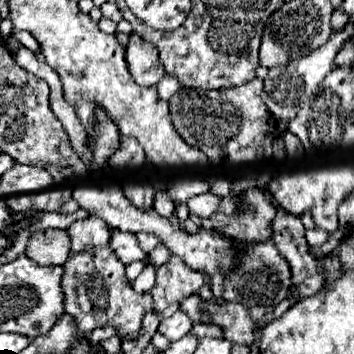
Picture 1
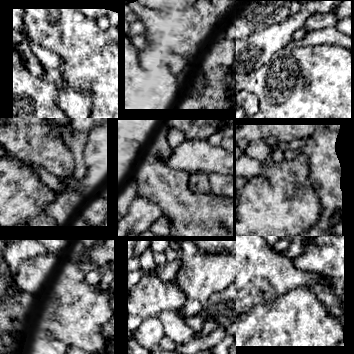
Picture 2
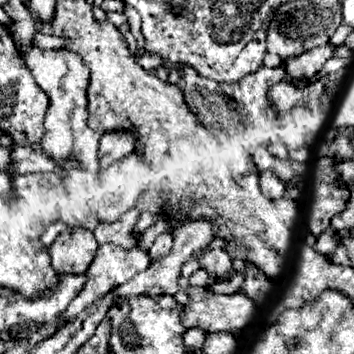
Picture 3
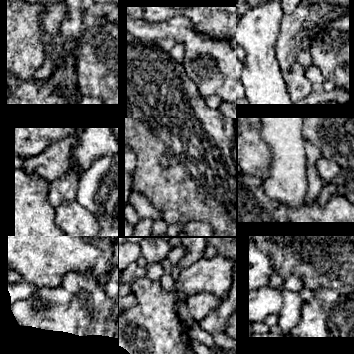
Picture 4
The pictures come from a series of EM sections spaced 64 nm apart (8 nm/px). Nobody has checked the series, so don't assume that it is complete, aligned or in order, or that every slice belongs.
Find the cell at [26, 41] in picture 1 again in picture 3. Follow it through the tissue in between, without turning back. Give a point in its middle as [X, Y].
[42, 40]

